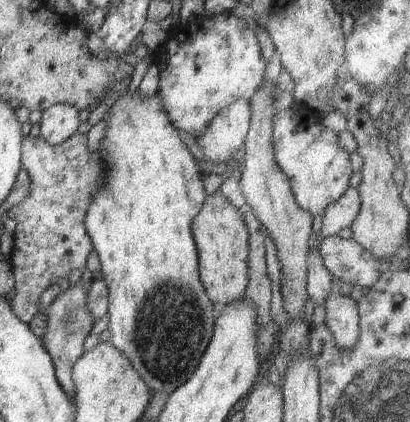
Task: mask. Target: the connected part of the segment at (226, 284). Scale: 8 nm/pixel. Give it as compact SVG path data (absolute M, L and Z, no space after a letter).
M220 191L208 195L199 213L191 220L197 246L199 275L209 299L223 305L244 298L248 282L249 240L243 212Z

